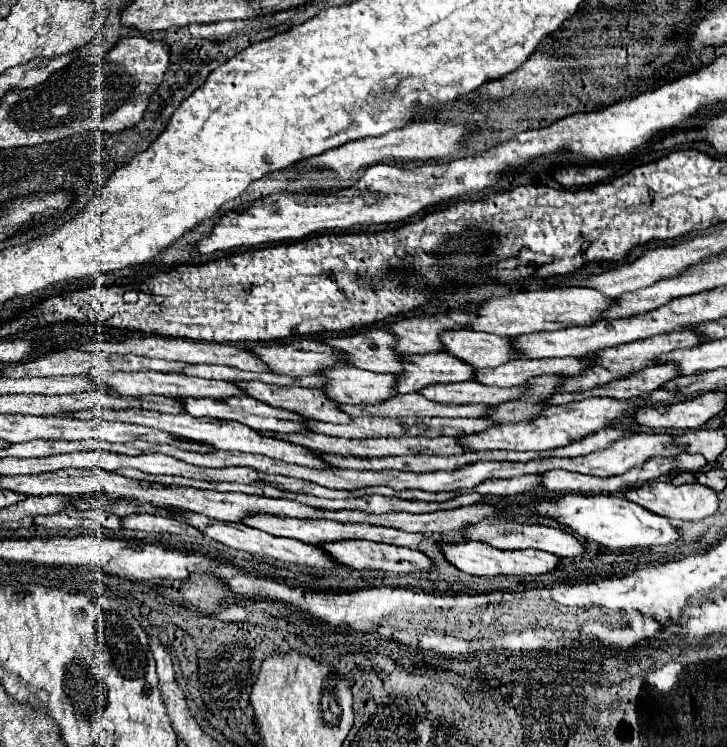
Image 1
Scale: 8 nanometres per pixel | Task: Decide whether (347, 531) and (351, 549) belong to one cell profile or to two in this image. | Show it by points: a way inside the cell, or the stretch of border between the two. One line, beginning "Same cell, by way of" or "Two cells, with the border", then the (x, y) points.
Two cells, with the border (319, 546), (324, 545), (328, 542), (337, 542), (354, 539), (371, 540), (372, 542), (377, 543), (391, 544), (411, 549), (417, 549)

